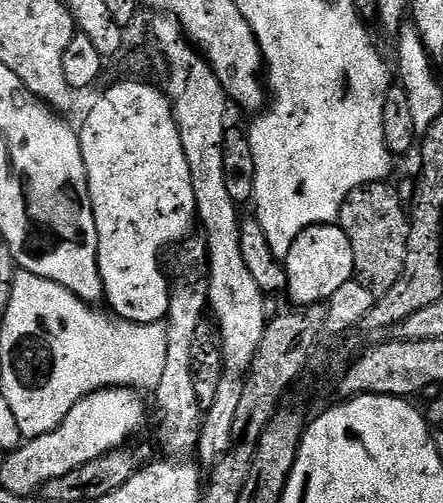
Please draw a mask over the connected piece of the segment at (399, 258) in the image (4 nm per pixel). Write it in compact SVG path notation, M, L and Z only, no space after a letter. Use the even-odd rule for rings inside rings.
M390 182L365 184L352 190L352 194L348 194L344 206L338 211L336 223L339 228L344 230L344 234L348 234L348 238L352 242L354 275L359 282L368 286L368 290L372 290L375 297L380 297L388 290L392 290L392 286L396 286L396 282L404 274L404 266L408 258L408 238L410 237L411 225L407 209L406 212L402 209L402 200L398 197L397 190L390 185Z

